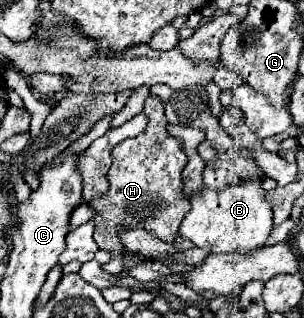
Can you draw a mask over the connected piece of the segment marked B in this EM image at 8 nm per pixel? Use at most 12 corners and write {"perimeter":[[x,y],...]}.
{"perimeter":[[257,181],[201,189],[179,235],[251,255],[273,229]]}

